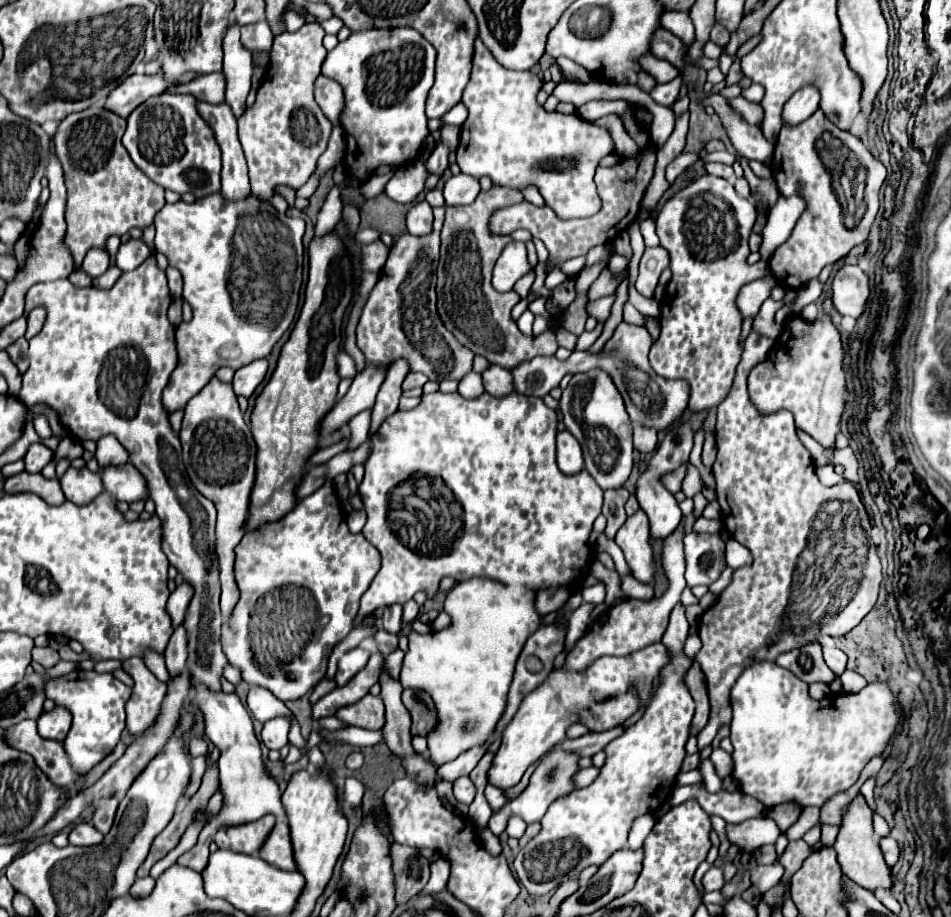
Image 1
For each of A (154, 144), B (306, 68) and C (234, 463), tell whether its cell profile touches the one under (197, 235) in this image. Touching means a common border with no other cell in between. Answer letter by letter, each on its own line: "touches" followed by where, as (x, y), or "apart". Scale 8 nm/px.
A: touches (208, 195)
B: touches (259, 198)
C: touches (198, 391)

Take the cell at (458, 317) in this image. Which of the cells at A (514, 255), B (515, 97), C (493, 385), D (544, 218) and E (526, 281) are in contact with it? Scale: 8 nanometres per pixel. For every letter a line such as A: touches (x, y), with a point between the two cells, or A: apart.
A: touches (492, 271)
B: touches (505, 186)
C: touches (501, 366)
D: touches (497, 210)
E: touches (517, 293)

